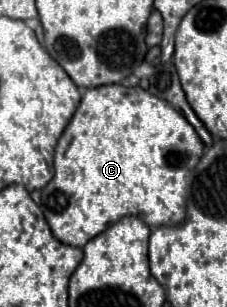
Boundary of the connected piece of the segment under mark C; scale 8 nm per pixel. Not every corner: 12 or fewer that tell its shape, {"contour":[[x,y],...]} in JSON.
{"contour":[[139,86],[89,88],[41,208],[83,248],[179,224],[201,138]]}

